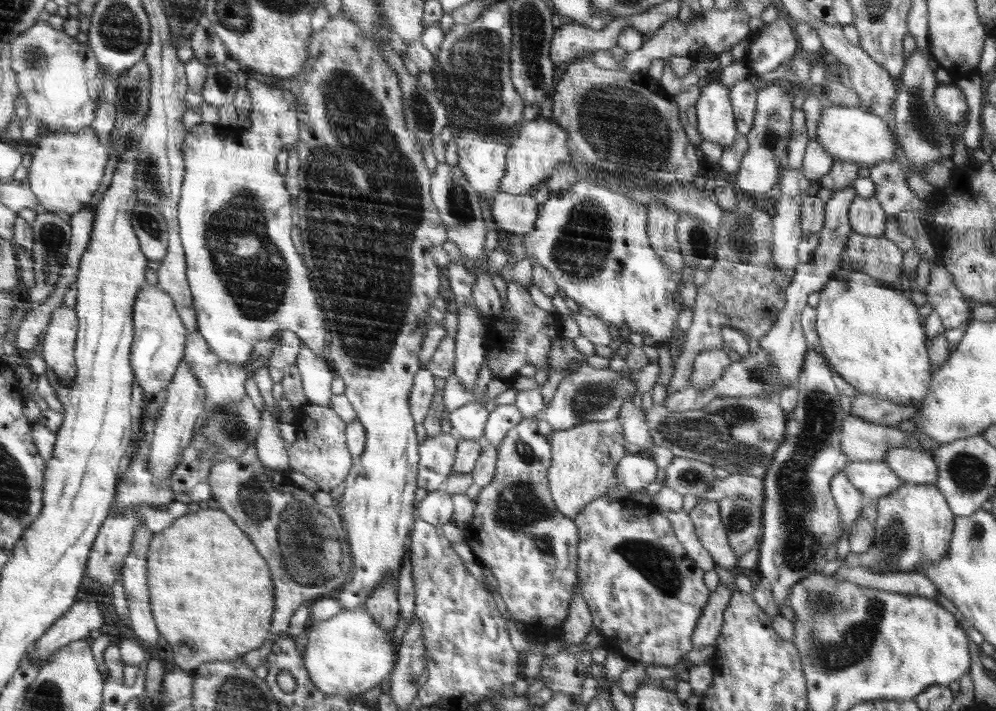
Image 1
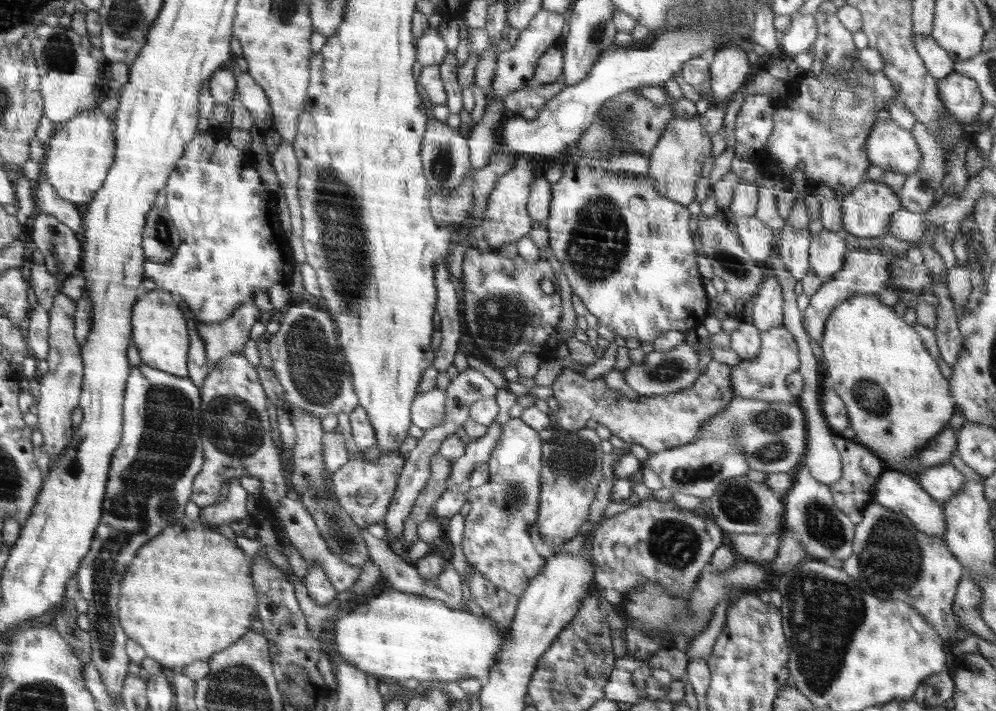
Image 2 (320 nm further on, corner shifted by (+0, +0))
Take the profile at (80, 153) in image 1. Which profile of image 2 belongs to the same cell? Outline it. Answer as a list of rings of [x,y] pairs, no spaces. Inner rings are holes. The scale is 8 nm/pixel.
[[[100,108],[86,110],[63,126],[56,127],[46,149],[43,160],[46,180],[58,196],[78,206],[92,201],[108,178],[109,169],[116,160],[116,131]]]

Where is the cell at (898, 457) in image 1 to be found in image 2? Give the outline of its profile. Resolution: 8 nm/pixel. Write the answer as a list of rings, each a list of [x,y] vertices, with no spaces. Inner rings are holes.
[[[946,462],[924,469],[915,480],[933,499],[944,504],[961,490],[965,477],[954,465]]]

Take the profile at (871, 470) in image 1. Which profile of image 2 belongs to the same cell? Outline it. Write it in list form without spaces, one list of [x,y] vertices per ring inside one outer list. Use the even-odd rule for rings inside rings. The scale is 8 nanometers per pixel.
[[[889,468],[884,469],[877,482],[874,502],[875,500],[890,511],[905,514],[920,532],[930,536],[945,536],[946,521],[945,514],[942,512],[943,504],[933,499],[918,484],[918,481],[909,477],[906,473]]]

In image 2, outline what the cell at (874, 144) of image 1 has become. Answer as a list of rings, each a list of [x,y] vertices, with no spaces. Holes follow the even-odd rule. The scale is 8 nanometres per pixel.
[[[892,119],[876,121],[866,144],[868,160],[884,171],[914,174],[921,163],[921,152],[913,134]]]

